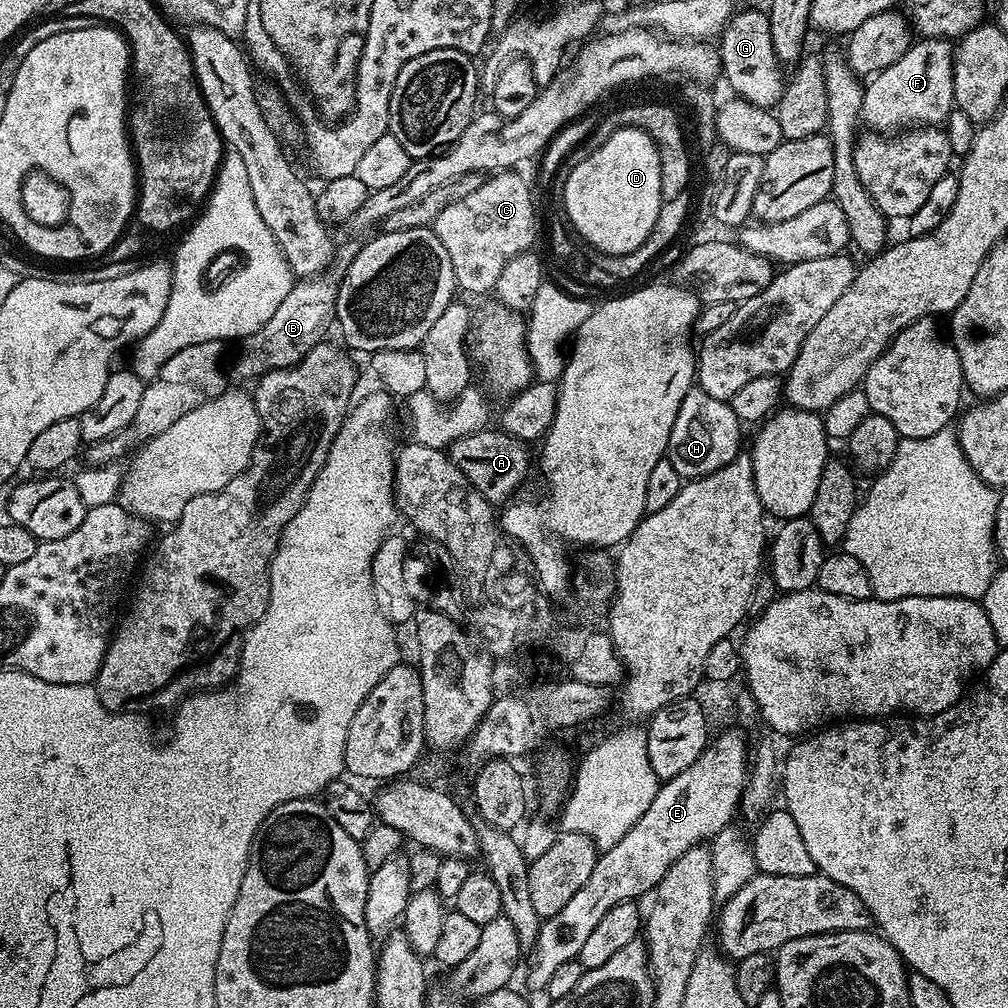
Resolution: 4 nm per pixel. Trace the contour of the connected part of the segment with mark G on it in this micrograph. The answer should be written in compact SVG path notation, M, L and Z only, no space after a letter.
M748 6L737 12L718 37L718 51L720 53L720 71L723 79L728 79L729 86L736 91L733 93L739 99L750 102L759 108L767 109L771 109L780 101L780 96L784 93L786 76L785 73L780 73L782 65L780 59L774 54L774 44L770 42L770 22L768 21L767 11L755 12L751 6Z

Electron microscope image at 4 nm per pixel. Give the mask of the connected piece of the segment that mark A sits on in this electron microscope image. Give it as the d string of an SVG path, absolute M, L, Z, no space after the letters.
M487 426L481 432L458 438L450 447L450 455L454 466L458 466L462 474L466 474L478 494L485 496L493 506L503 506L519 493L516 491L523 486L528 471L531 468L533 471L534 456L533 453L532 456L528 453L528 448L525 441L508 436L503 430Z

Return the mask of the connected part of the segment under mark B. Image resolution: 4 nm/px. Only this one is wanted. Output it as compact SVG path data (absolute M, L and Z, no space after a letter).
M348 240L344 245L340 244L335 249L335 259L321 275L300 278L293 283L290 294L282 298L278 310L266 318L266 322L258 330L254 330L249 336L239 341L240 353L232 364L232 376L236 380L249 380L255 382L261 376L265 376L270 370L282 370L292 368L314 346L325 343L328 331L333 331L336 324L336 303L338 302L338 290L344 280L346 270L350 262L360 252L360 244L357 241Z

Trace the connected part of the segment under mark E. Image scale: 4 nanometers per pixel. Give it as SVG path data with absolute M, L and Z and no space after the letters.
M724 732L713 739L704 752L694 762L694 766L686 766L678 778L663 781L656 789L654 802L650 802L646 814L634 822L630 830L614 846L603 849L596 857L594 870L590 870L590 878L586 878L586 886L558 910L558 914L547 917L538 930L538 938L531 945L533 964L528 968L528 984L532 988L547 989L550 977L566 962L577 959L586 943L586 937L592 933L594 926L602 922L602 918L609 910L614 910L622 902L639 901L639 896L647 897L666 878L666 870L686 854L686 850L699 848L705 842L711 841L724 828L733 823L732 815L740 808L740 796L744 793L744 783L748 780L750 771L750 748L744 745L744 740L736 732Z

